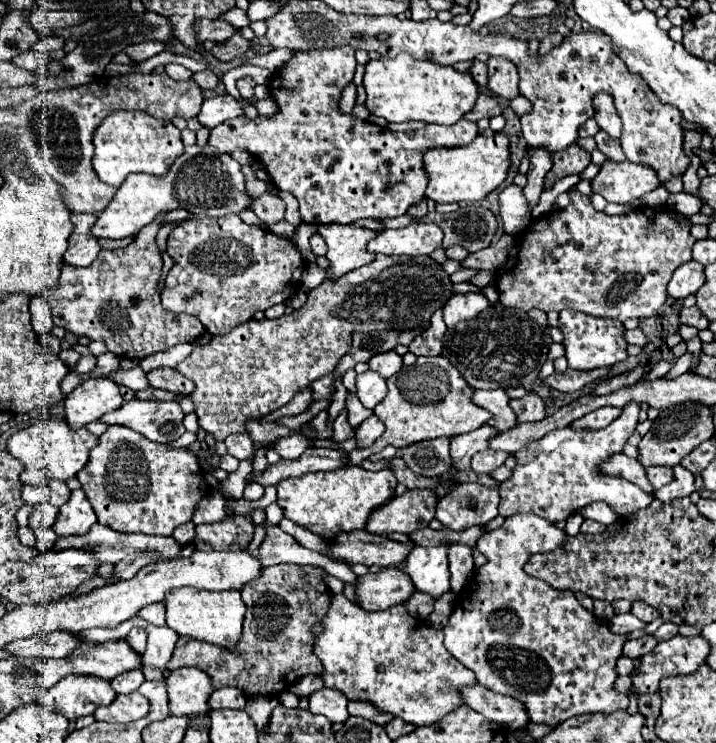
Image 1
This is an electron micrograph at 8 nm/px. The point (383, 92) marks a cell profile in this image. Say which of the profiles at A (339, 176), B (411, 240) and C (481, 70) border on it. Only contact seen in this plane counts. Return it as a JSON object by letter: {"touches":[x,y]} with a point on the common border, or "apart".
{"A":{"touches":[445,124]},"B":"apart","C":{"touches":[473,79]}}

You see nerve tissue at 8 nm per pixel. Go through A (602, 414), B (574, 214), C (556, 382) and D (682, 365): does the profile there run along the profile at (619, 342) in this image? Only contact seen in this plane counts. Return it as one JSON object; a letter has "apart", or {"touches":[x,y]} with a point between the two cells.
{"A":"apart","B":{"touches":[592,315]},"C":{"touches":[590,370]},"D":"apart"}

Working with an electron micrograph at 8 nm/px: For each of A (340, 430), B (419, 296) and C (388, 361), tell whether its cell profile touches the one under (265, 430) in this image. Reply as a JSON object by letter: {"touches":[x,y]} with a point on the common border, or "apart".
{"A":"apart","B":{"touches":[248,424]},"C":"apart"}

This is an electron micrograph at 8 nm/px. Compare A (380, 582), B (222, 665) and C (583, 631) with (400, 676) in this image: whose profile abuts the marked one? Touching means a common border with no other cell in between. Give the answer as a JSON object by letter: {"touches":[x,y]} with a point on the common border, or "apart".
{"A":{"touches":[377,610]},"B":{"touches":[316,655]},"C":{"touches":[457,659]}}

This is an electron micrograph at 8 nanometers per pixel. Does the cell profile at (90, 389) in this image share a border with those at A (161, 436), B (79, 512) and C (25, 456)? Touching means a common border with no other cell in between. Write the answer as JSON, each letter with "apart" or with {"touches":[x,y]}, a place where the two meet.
{"A":{"touches":[111,410]},"B":"apart","C":{"touches":[72,427]}}

